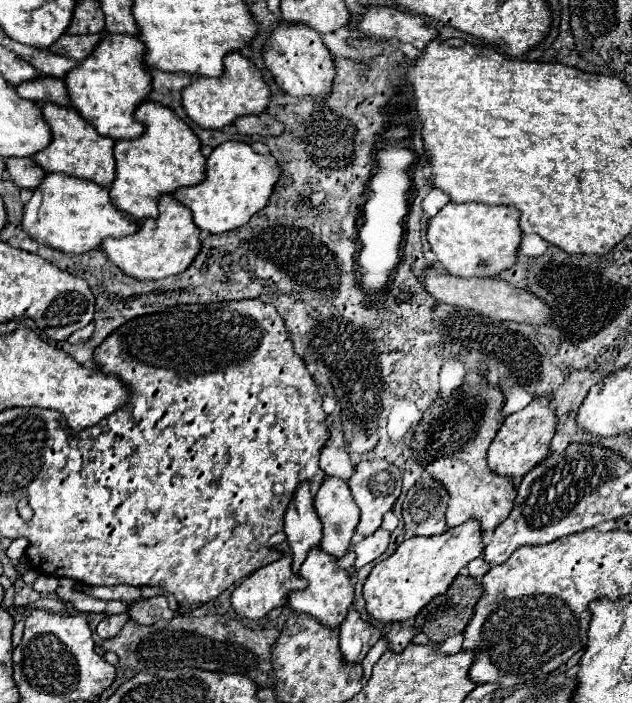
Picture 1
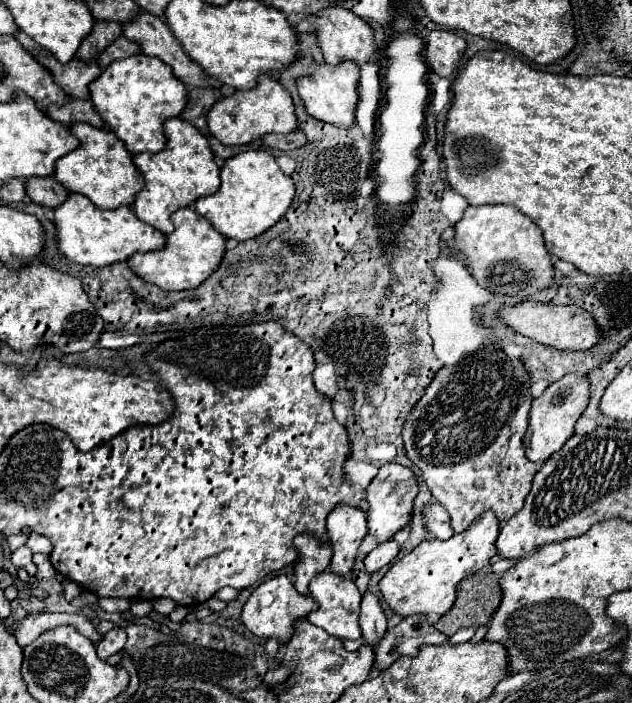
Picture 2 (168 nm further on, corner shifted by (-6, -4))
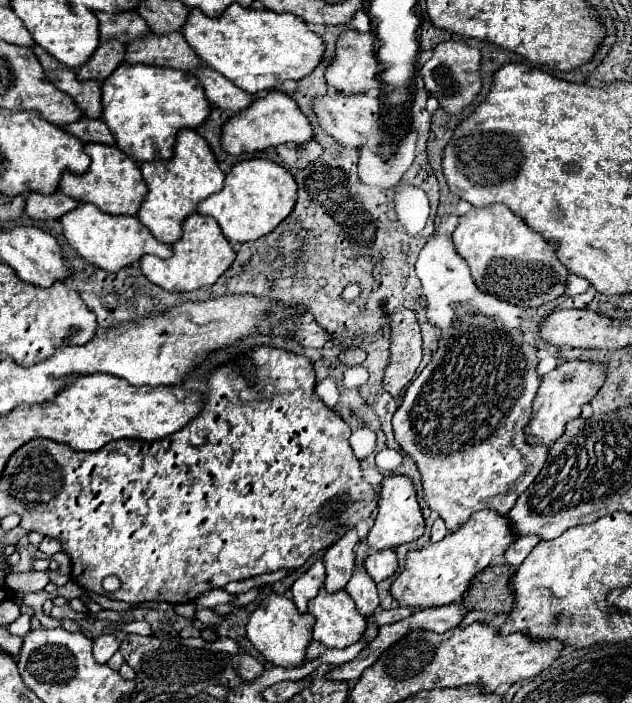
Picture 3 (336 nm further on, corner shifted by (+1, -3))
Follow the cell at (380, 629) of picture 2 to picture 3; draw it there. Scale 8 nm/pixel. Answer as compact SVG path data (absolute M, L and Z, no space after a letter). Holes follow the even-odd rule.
M354 568L352 578L346 586L346 592L352 596L352 600L358 606L358 612L362 616L372 616L378 608L378 592L376 592L376 582L368 576L366 568Z

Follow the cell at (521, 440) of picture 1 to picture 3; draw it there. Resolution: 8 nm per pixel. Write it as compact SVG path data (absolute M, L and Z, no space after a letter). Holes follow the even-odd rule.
M572 360L556 366L552 372L548 372L538 388L538 394L534 398L532 406L532 420L530 420L530 442L532 444L544 444L550 446L556 442L556 438L562 436L564 426L580 416L580 408L590 402L596 392L602 388L606 380L606 368L598 362L590 360Z

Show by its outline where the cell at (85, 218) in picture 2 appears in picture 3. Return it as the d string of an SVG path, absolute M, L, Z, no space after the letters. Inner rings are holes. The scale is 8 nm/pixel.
M80 204L76 210L64 214L60 222L64 226L64 236L68 244L78 252L78 256L108 272L118 272L138 262L146 254L154 254L158 258L172 256L172 246L158 242L136 216L110 216L100 212L92 204Z

